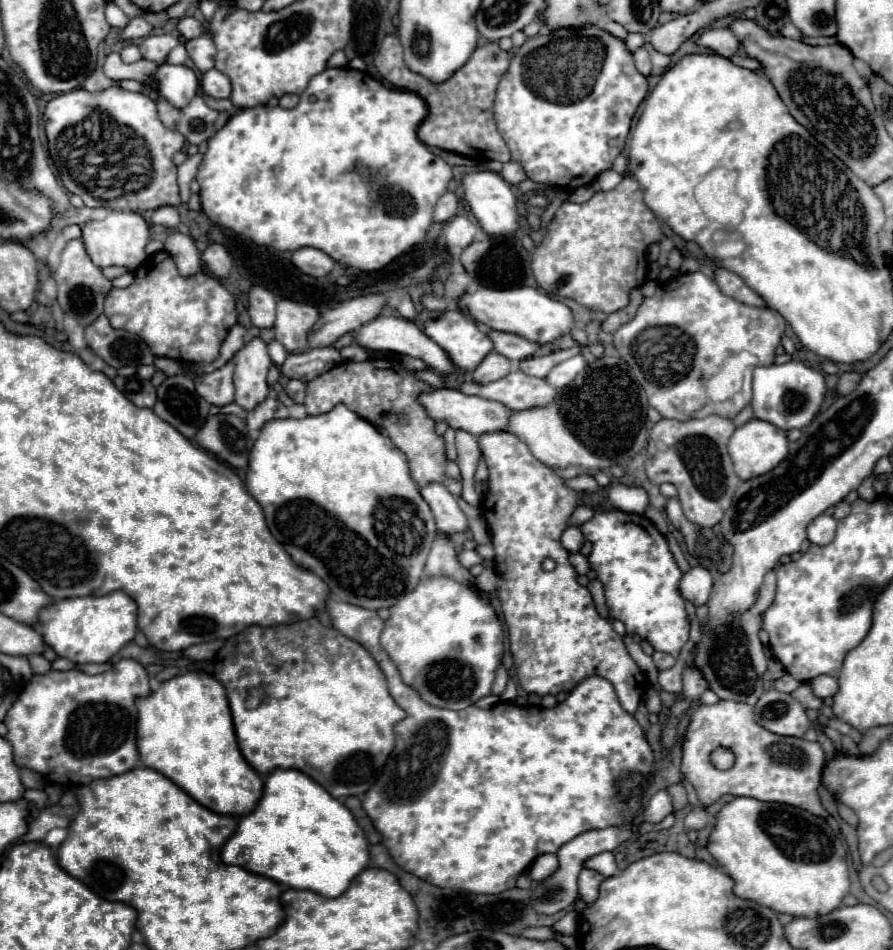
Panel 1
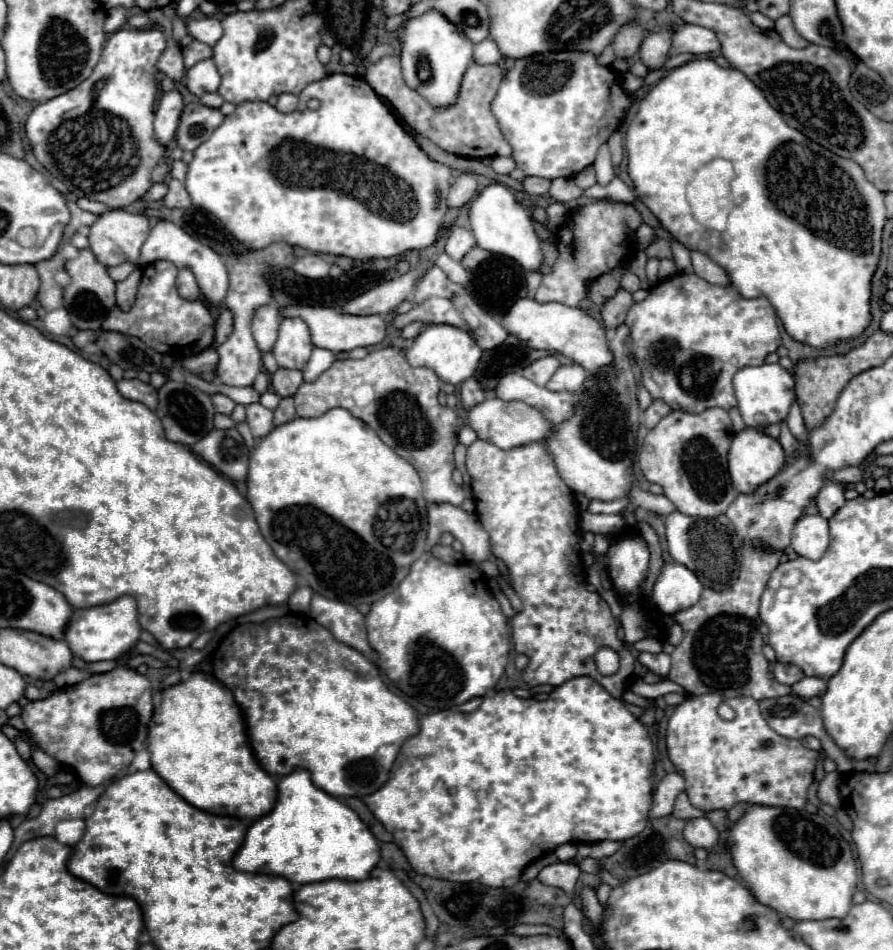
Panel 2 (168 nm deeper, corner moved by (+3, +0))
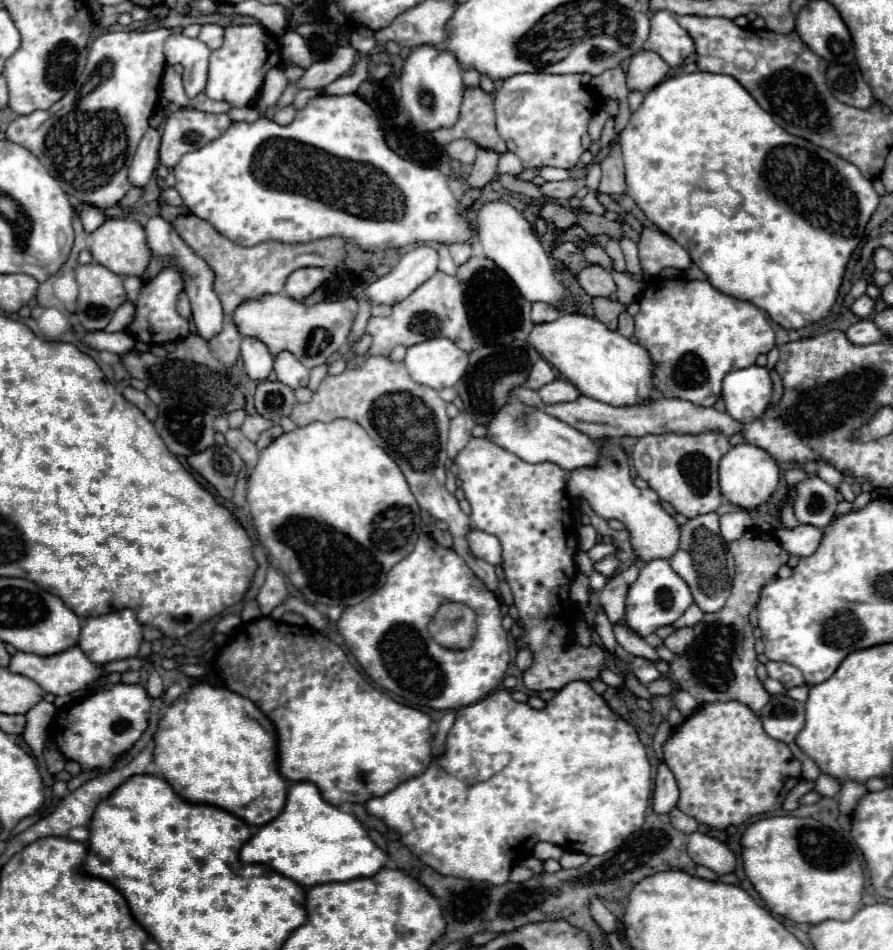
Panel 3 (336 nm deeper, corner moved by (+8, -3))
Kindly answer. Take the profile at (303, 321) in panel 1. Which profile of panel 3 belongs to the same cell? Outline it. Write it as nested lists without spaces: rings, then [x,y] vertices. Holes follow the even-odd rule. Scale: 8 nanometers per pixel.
[[[283,350],[275,356],[273,370],[277,374],[277,380],[289,384],[291,388],[309,384],[309,368],[305,368],[289,350]]]

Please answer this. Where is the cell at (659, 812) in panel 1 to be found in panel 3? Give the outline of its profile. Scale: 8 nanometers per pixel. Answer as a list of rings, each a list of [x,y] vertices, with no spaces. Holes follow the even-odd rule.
[[[659,764],[659,772],[655,778],[655,792],[653,792],[653,810],[657,814],[669,814],[679,800],[679,786],[673,772]]]

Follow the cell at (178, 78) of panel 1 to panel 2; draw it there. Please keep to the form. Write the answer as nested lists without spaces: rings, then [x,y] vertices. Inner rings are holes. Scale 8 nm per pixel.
[[[176,89],[162,93],[160,105],[156,109],[156,119],[154,119],[154,139],[162,147],[168,147],[172,143],[172,139],[176,135],[176,127],[178,127],[182,107],[184,107],[182,95]]]

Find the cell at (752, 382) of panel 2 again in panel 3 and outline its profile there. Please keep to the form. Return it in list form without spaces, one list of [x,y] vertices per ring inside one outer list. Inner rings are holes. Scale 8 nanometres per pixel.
[[[749,366],[731,370],[723,380],[723,402],[727,414],[737,422],[749,424],[761,418],[771,404],[773,382],[767,368]]]

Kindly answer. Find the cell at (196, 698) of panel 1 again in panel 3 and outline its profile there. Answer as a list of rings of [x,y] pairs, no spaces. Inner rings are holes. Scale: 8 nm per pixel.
[[[199,682],[179,696],[159,720],[153,762],[177,796],[231,812],[251,826],[273,820],[285,804],[287,782],[277,770],[277,736],[269,718],[247,698]]]

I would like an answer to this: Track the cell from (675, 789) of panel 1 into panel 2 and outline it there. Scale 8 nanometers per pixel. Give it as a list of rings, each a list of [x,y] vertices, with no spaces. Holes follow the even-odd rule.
[[[680,793],[678,799],[676,799],[676,805],[674,805],[674,813],[672,815],[678,817],[678,819],[686,819],[688,821],[688,819],[694,819],[694,817],[702,817],[706,813],[702,813],[696,807],[692,807],[692,803],[686,797],[686,793]]]

